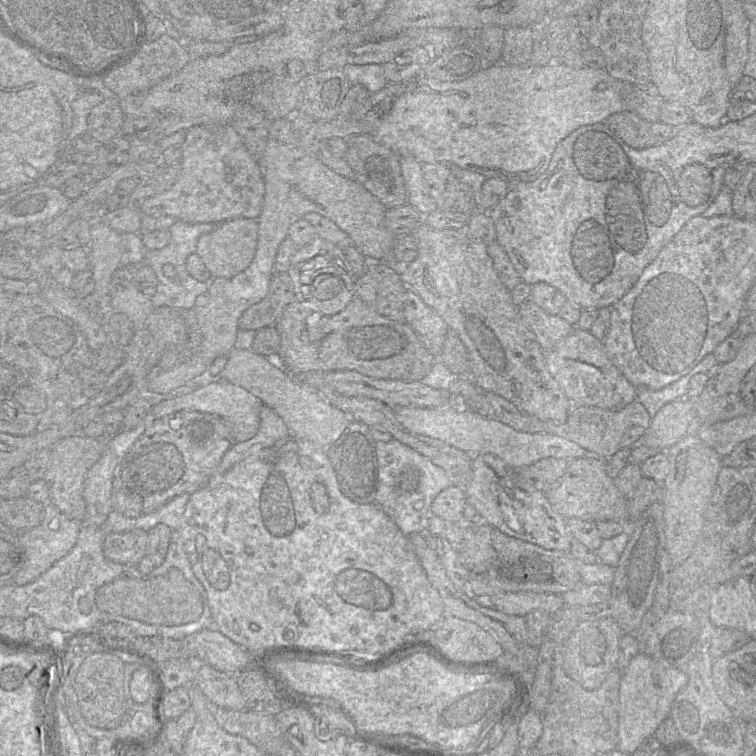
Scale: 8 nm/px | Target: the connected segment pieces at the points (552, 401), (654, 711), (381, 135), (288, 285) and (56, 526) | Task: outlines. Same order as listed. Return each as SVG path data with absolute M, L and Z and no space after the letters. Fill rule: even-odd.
M425 222L413 231L413 235L417 240L418 254L413 261L404 265L400 277L409 289L442 317L449 331L454 331L463 342L470 360L469 373L475 385L482 391L495 393L514 402L526 414L564 424L572 404L549 373L545 352L534 333L522 321L511 291L500 280L487 254L487 245L472 238L465 228L439 230Z
M638 653L623 673L619 687L619 751L633 754L648 737L655 735L659 725L668 717L678 692L686 686L688 677L683 669L671 667Z
M560 61L548 63L545 66L493 63L461 81L440 81L421 74L408 83L406 90L396 98L391 111L372 134L376 141L400 156L410 155L421 163L455 164L463 169L482 174L486 178L500 177L507 181L534 181L547 170L552 154L563 138L581 126L604 122L611 114L625 110L622 100L625 84L627 83L613 78L605 69L587 66L575 69Z
M274 273L267 296L244 311L238 321L239 329L257 331L275 325L286 306L296 299L294 283L289 273Z
M52 502L44 505L44 518L36 527L19 533L19 541L23 551L23 564L14 577L14 583L25 585L37 579L56 561L64 557L75 545L81 522L69 518Z

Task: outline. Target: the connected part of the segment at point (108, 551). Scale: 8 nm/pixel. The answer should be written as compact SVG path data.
M133 529L106 534L103 544L104 555L120 564L138 565L148 553L148 532Z

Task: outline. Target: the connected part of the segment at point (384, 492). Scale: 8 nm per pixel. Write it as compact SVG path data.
M395 439L377 441L376 454L378 489L374 503L406 536L412 533L427 533L429 521L433 517L433 500L442 490L452 485L446 472L429 458Z

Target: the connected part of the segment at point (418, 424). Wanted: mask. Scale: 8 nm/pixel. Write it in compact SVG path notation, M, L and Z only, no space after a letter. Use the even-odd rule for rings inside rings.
M400 407L395 408L394 412L400 424L413 434L443 441L471 455L493 454L512 469L523 469L543 458L573 459L592 455L577 443L562 436L546 432L519 431L494 417L484 417L454 407Z

